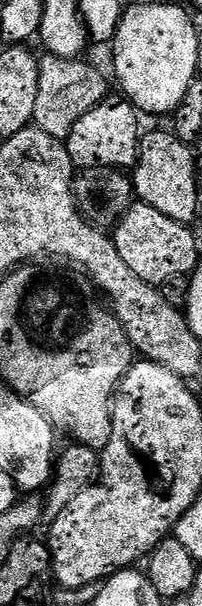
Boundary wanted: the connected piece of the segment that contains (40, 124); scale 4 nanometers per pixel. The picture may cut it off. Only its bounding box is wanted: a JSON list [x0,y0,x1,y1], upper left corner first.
[34,57,107,139]

